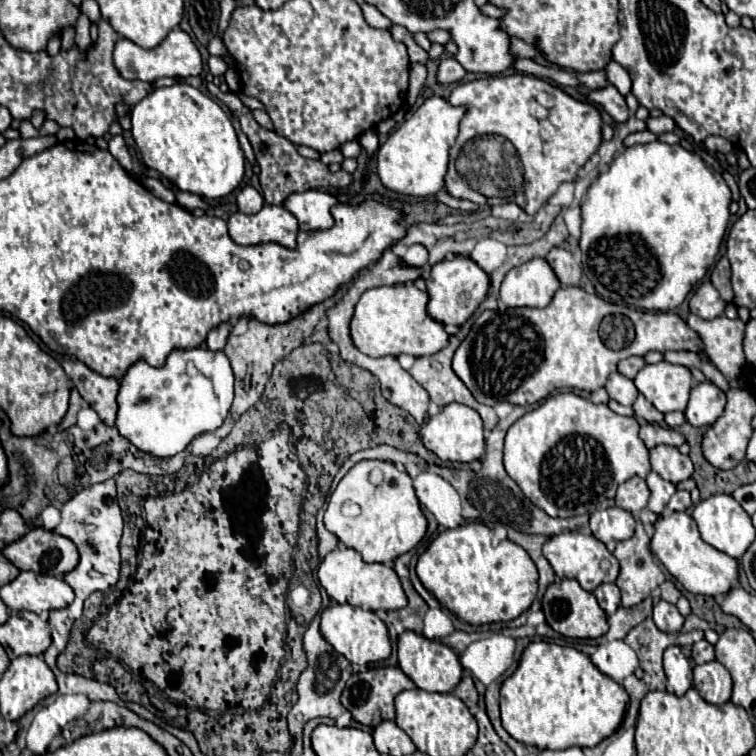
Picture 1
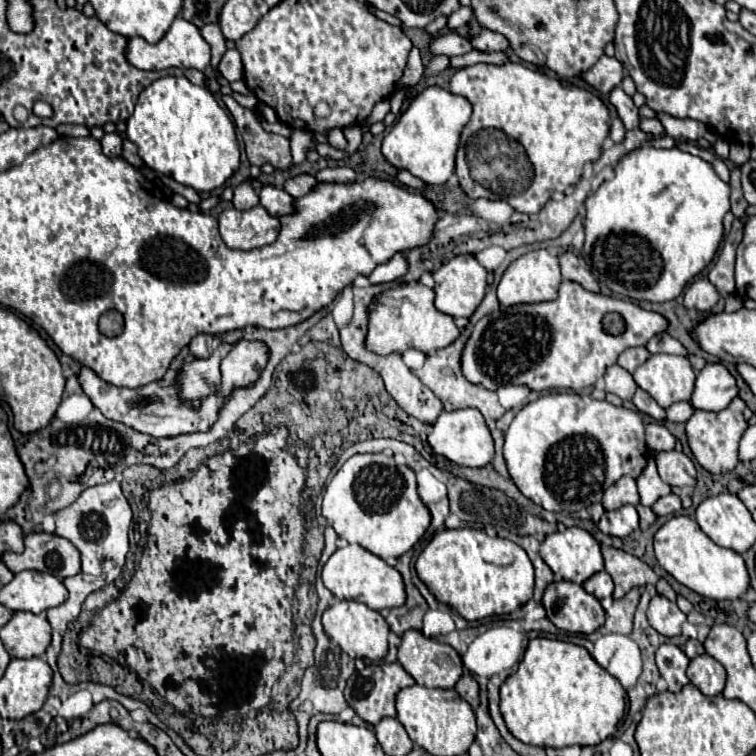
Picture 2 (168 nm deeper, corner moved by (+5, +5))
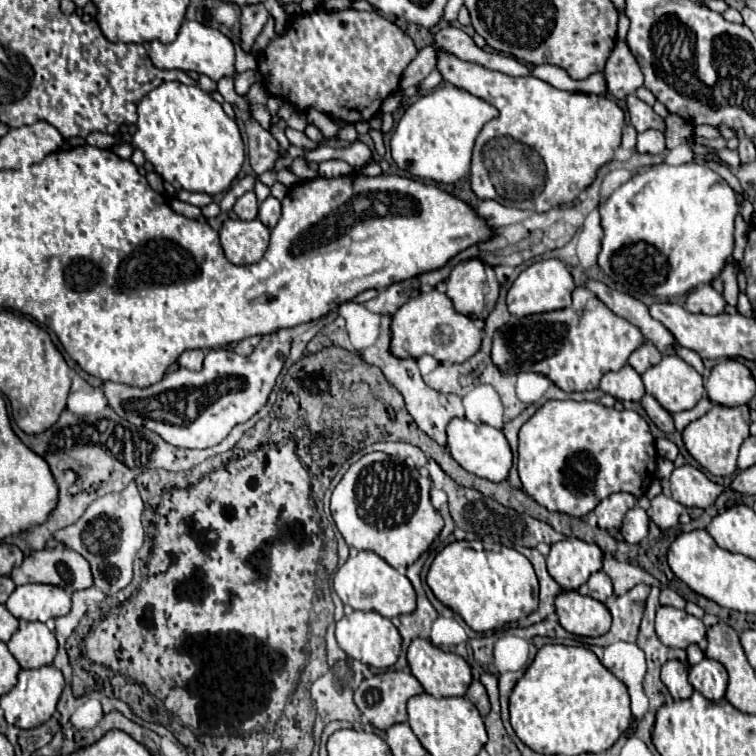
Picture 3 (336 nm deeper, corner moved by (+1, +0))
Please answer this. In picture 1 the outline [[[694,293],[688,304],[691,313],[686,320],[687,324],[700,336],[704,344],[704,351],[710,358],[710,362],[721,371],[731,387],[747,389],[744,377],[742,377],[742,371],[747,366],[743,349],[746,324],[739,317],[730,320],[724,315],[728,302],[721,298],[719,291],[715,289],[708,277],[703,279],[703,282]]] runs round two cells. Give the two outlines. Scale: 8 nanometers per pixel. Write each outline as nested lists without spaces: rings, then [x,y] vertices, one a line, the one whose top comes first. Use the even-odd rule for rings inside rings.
[[[708,277],[703,279],[694,293],[688,304],[691,314],[695,314],[703,320],[713,320],[719,316],[724,316],[728,302],[721,298],[719,291],[715,289]]]
[[[691,313],[686,321],[703,341],[710,362],[721,371],[731,387],[747,389],[742,377],[742,371],[747,366],[743,349],[746,324],[739,317],[730,320],[724,315],[703,320]]]

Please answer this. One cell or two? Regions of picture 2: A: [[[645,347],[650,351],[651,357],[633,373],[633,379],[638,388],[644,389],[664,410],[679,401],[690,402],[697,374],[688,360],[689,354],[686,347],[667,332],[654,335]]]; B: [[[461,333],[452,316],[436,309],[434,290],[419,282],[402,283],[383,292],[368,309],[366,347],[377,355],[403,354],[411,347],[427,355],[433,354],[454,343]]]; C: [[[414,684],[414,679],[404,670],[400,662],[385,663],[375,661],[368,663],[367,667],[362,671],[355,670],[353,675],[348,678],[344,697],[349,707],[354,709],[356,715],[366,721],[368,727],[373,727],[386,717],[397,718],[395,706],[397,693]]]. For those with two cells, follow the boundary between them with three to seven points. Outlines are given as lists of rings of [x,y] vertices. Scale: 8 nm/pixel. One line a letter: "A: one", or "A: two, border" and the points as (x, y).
A: two, border (651, 354), (672, 353), (687, 356)
B: one
C: one

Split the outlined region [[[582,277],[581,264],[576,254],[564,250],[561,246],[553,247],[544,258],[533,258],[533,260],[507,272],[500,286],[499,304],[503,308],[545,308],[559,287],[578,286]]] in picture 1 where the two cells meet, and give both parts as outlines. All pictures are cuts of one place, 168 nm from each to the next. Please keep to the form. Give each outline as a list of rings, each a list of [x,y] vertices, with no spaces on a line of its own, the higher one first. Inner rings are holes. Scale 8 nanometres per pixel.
[[[561,246],[553,247],[544,259],[555,272],[562,287],[580,285],[583,273],[576,254],[564,250]]]
[[[533,258],[533,260],[525,262],[521,266],[516,266],[515,269],[507,272],[500,286],[499,304],[503,308],[545,308],[551,302],[559,287],[562,287],[562,284],[559,283],[553,269],[549,267],[549,263],[544,258]]]

